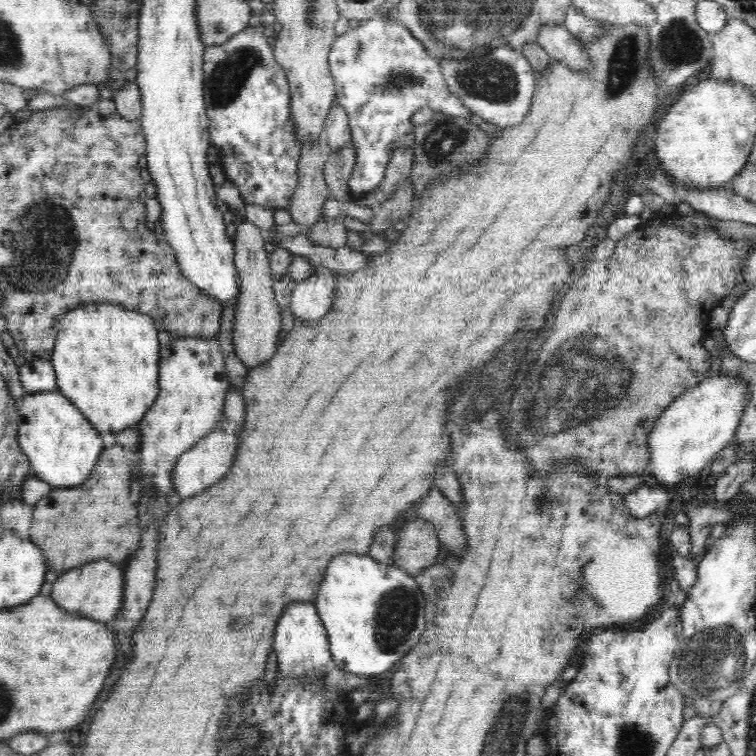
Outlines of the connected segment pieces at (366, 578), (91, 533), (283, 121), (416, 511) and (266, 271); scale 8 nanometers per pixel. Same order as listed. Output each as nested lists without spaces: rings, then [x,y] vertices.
[[[340,554],[326,570],[316,598],[316,610],[327,630],[336,666],[366,677],[392,668],[416,642],[424,626],[422,591],[403,567],[388,565],[370,554]]]
[[[109,441],[103,452],[100,453],[98,462],[88,476],[88,482],[78,486],[80,490],[60,490],[53,488],[46,496],[43,496],[36,504],[32,514],[32,522],[29,523],[29,539],[42,548],[41,556],[46,556],[50,570],[70,570],[84,564],[84,560],[112,560],[122,562],[128,556],[132,556],[140,544],[140,524],[138,524],[138,510],[132,500],[132,492],[128,490],[128,462],[133,462],[131,456],[126,456],[126,450]]]
[[[245,27],[224,43],[205,47],[203,59],[203,99],[209,118],[209,142],[222,154],[222,164],[228,180],[236,184],[247,206],[256,205],[273,211],[288,211],[297,189],[302,144],[294,119],[291,118],[291,91],[286,73],[276,62],[273,44],[264,36],[264,27]]]
[[[438,487],[432,488],[426,497],[416,501],[409,513],[412,519],[422,518],[432,522],[439,541],[446,546],[448,554],[462,558],[467,550],[466,531],[457,508],[442,494]]]
[[[244,219],[232,228],[236,272],[240,279],[240,294],[235,308],[233,346],[246,368],[254,369],[274,356],[280,343],[282,310],[274,299],[274,276],[270,270],[269,252],[266,251],[264,231]]]

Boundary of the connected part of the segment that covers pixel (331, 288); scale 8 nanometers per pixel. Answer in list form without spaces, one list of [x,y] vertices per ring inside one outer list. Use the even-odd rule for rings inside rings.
[[[314,266],[308,280],[296,283],[291,295],[290,310],[296,320],[304,319],[308,324],[314,318],[322,318],[332,309],[338,274],[325,266]]]

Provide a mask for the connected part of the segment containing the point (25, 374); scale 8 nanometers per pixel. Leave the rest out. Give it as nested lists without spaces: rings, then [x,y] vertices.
[[[32,359],[19,368],[19,379],[26,394],[38,391],[54,391],[57,388],[56,373],[50,359]]]

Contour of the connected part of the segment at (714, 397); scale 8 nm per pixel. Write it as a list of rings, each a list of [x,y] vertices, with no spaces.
[[[721,374],[710,375],[690,390],[680,394],[657,416],[656,422],[649,430],[646,472],[650,474],[650,478],[654,478],[660,487],[663,487],[678,484],[680,480],[690,476],[698,476],[698,472],[703,472],[702,468],[706,464],[710,465],[720,450],[732,443],[732,436],[736,434],[740,414],[744,408],[745,384],[741,380],[731,380]]]

